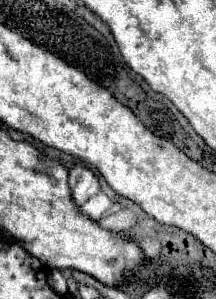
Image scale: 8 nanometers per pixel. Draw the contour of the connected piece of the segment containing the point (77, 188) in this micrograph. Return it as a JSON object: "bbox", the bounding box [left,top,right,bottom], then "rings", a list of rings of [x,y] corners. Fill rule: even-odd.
{"bbox":[70,164,100,206],"rings":[[[76,164],[72,170],[70,170],[70,190],[72,190],[72,200],[80,206],[84,204],[90,196],[98,194],[100,192],[100,182],[98,178],[94,176],[92,170],[88,170],[86,166],[82,164]]]}

